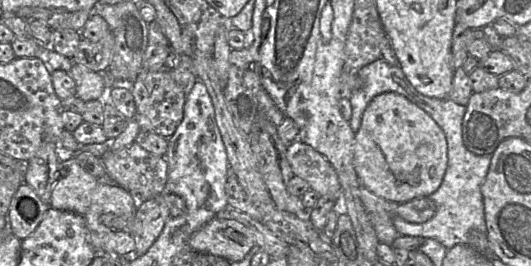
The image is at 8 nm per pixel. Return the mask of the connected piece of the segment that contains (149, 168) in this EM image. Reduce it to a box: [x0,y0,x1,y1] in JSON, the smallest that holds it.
[101,142,168,201]

